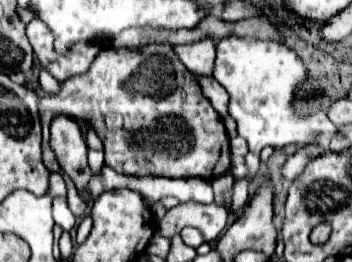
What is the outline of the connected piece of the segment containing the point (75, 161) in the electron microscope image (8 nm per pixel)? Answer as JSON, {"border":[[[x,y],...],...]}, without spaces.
{"border":[[[56,114],[56,118],[50,124],[50,146],[60,168],[72,178],[72,182],[80,190],[86,190],[86,184],[92,178],[92,174],[86,156],[88,146],[84,142],[84,134],[78,122],[64,114]]]}

